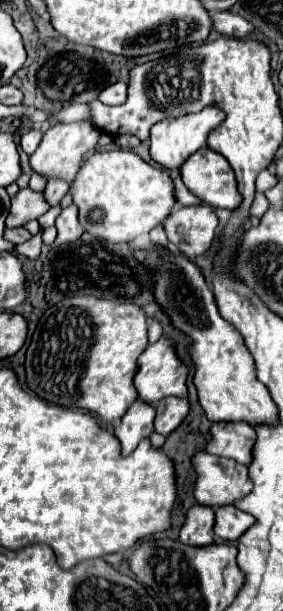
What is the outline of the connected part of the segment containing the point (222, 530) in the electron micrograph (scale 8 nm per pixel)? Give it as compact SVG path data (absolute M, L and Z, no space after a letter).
M222 506L216 510L214 534L226 542L238 542L240 536L256 524L256 518L236 506Z

